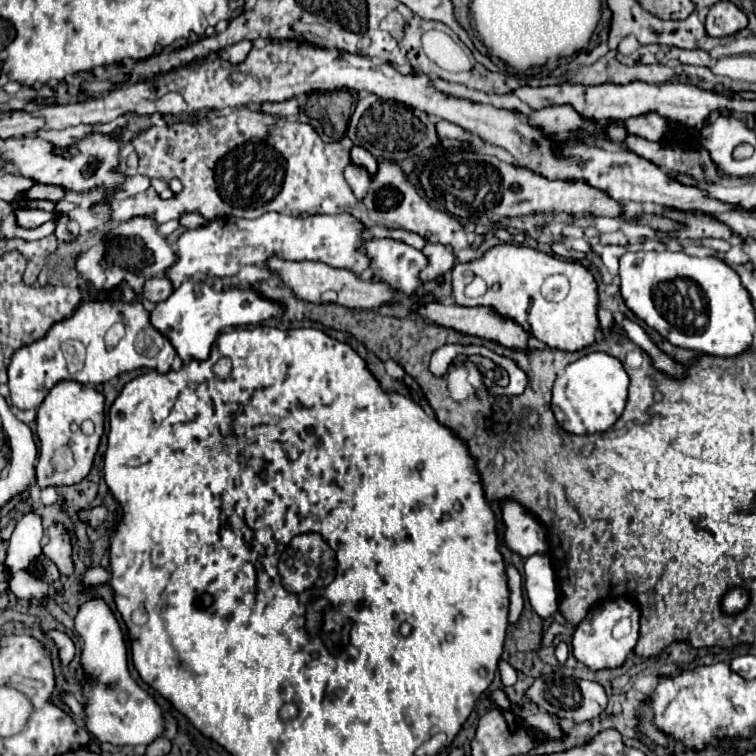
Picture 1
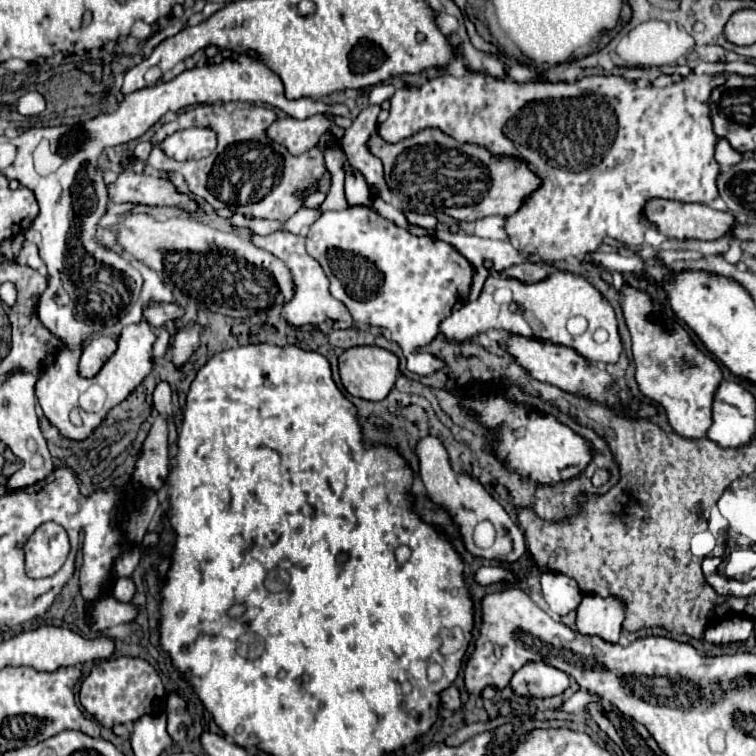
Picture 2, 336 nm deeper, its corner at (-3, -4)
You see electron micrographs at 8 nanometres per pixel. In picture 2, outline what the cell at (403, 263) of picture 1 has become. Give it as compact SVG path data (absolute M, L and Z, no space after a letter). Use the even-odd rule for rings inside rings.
M371 207L325 211L309 227L307 253L321 263L325 275L331 281L331 295L345 303L353 315L353 321L389 329L391 339L403 349L405 355L429 345L437 337L441 321L467 303L473 279L473 265L451 245L439 241L437 237L415 237L407 233L407 229L401 229L381 217Z

